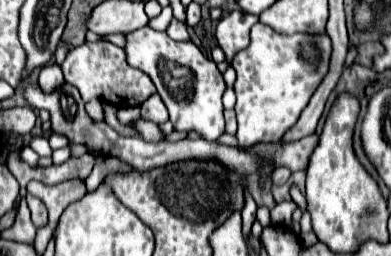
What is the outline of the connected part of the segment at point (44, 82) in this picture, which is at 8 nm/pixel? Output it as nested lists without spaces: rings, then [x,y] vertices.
[[[51,62],[51,64],[45,64],[41,70],[39,70],[39,86],[49,92],[49,90],[55,90],[57,86],[63,84],[63,74],[61,74],[61,66],[57,62]]]

